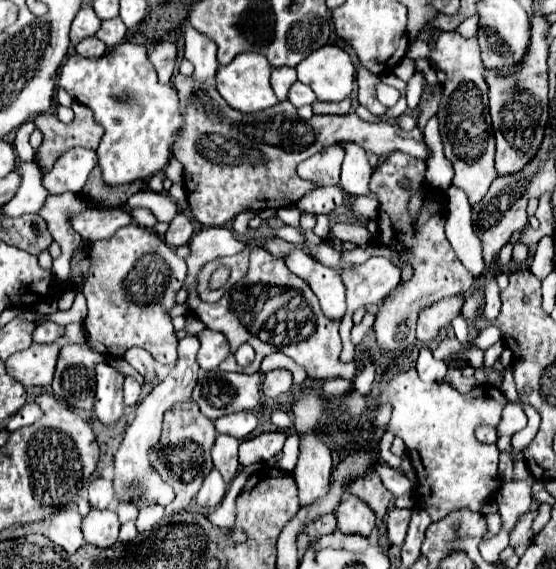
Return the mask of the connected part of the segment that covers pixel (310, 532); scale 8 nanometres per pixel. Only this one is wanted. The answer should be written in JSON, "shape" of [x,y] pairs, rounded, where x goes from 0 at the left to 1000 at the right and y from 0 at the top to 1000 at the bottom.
{"shape":[[[595,903],[585,907],[585,914],[570,914],[570,917],[556,921],[556,928],[549,928],[549,935],[545,935],[545,938],[538,942],[538,949],[534,949],[538,967],[549,970],[549,967],[552,967],[559,956],[567,956],[577,942],[595,938],[599,931],[603,931],[603,914],[599,914]]]}

